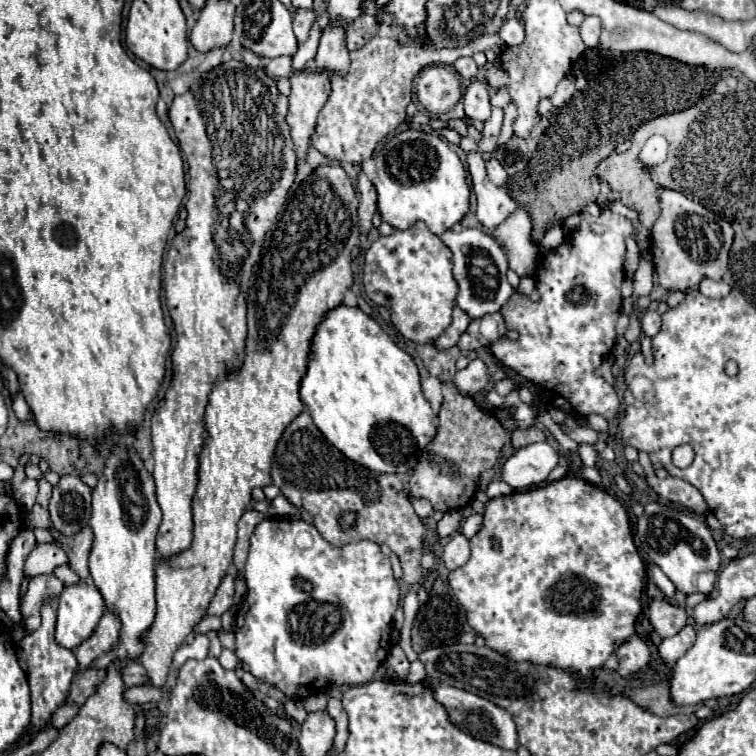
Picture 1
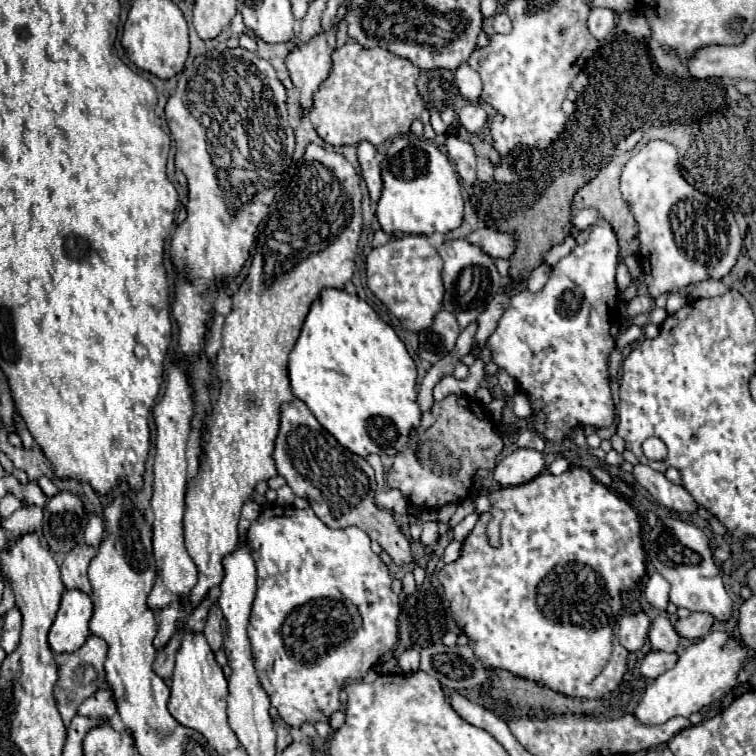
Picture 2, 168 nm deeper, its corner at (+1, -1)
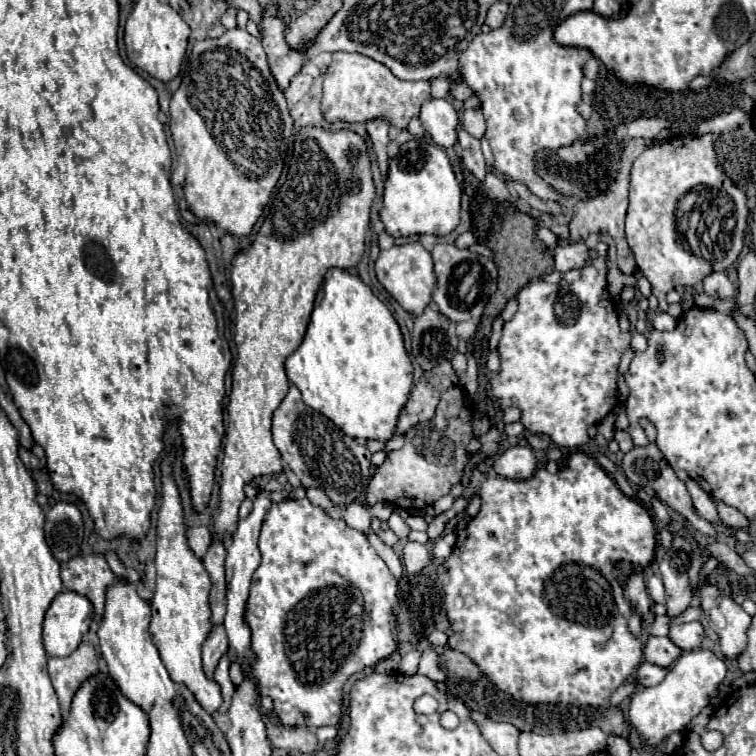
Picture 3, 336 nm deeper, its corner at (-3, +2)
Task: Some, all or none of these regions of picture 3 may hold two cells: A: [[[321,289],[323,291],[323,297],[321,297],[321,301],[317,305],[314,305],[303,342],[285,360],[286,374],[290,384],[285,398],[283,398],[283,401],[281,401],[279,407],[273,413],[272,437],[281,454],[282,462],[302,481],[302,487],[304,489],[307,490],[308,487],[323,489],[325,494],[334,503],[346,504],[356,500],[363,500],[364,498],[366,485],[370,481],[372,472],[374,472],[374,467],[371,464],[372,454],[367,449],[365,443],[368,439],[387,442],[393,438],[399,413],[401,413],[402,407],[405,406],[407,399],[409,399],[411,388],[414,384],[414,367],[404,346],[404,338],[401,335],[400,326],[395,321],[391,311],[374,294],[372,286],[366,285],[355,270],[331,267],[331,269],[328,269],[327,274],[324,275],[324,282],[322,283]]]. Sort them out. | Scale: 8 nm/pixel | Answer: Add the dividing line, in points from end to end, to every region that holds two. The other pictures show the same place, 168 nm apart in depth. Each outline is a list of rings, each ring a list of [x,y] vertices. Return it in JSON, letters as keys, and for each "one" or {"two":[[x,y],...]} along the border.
{"A":{"two":[[290,384],[296,386],[306,404],[324,414],[345,433],[364,443]]}}

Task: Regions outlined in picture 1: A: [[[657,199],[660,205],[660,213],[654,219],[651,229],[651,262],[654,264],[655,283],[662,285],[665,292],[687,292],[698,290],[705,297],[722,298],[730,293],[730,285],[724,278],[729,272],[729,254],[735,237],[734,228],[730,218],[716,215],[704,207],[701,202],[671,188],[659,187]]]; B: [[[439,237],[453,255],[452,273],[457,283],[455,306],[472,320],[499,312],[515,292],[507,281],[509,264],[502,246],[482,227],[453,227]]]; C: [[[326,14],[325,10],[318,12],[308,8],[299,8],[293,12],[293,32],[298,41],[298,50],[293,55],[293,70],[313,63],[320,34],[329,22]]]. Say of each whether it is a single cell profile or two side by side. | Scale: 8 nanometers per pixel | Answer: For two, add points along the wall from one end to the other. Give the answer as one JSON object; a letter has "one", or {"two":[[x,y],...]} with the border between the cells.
{"A":{"two":[[723,279],[714,280],[705,277],[698,284],[697,289]]},"B":"one","C":{"two":[[318,12],[309,28],[307,37],[298,44]]}}

